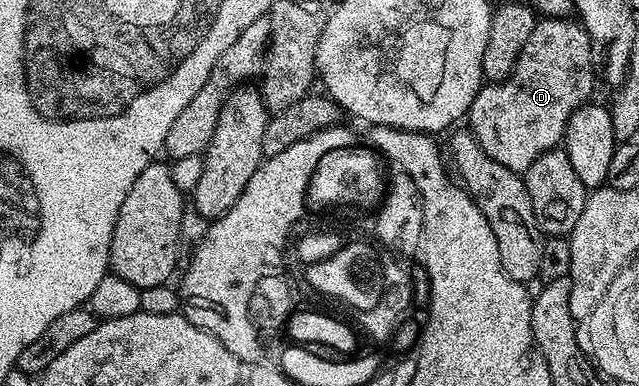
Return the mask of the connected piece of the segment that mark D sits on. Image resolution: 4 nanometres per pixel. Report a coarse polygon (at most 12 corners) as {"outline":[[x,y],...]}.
{"outline":[[542,17],[511,76],[467,115],[479,148],[523,172],[590,101],[584,26]]}

